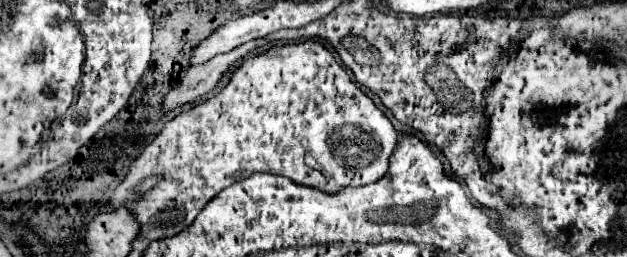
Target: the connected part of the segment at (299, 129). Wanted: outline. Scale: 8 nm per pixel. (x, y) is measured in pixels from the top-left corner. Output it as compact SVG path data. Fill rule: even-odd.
M314 40L288 44L282 48L272 48L262 56L246 58L244 66L236 72L234 82L220 94L206 104L194 106L192 112L184 112L170 120L152 146L146 146L144 154L130 166L126 178L114 190L106 208L126 204L142 224L140 238L166 238L188 228L220 190L238 180L250 178L254 172L286 176L296 184L310 186L326 194L336 194L348 186L358 188L372 184L386 174L388 158L396 148L396 142L398 136L390 120L350 80L346 70L322 44ZM152 174L162 174L164 180L146 194L136 194L136 182Z

